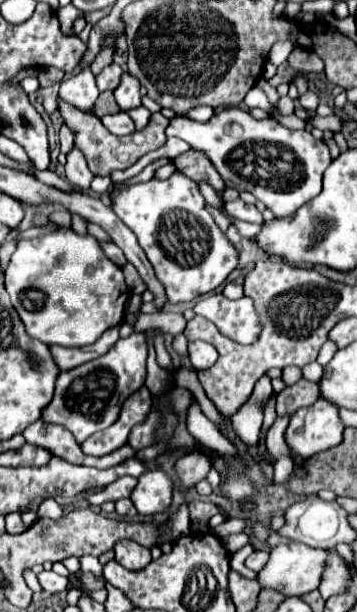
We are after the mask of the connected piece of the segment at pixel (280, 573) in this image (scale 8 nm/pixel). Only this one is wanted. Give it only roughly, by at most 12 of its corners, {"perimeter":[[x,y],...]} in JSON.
{"perimeter":[[299,542],[271,548],[261,588],[303,596],[319,586],[325,552]]}

